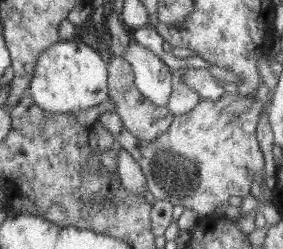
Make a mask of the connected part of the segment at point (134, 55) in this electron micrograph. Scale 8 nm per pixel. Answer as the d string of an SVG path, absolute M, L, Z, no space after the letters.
M135 39L129 41L122 57L132 66L140 93L157 108L167 106L174 85L171 69Z

